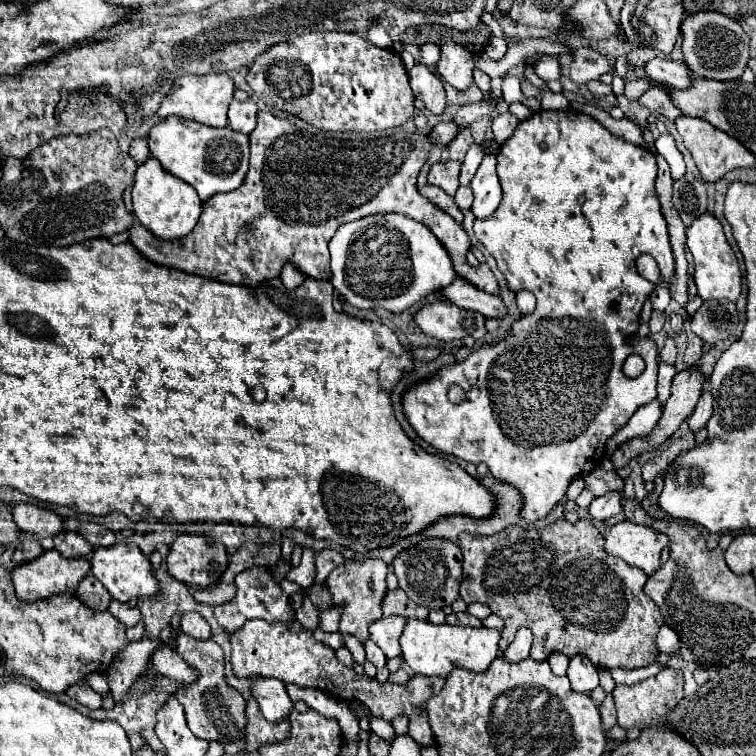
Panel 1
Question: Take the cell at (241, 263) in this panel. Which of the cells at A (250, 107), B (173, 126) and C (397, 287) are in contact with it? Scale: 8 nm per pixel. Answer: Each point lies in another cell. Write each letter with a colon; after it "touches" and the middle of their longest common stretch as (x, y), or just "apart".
A: touches (256, 123)
B: touches (245, 175)
C: touches (405, 216)

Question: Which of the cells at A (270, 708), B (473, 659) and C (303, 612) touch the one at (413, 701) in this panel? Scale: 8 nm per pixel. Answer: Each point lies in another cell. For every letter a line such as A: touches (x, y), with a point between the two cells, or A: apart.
A: touches (269, 677)
B: touches (430, 675)
C: touches (302, 625)

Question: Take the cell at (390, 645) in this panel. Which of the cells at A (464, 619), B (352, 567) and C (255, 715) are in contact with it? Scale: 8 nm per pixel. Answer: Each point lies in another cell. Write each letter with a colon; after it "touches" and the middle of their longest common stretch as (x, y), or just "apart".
A: apart
B: touches (370, 624)
C: apart

